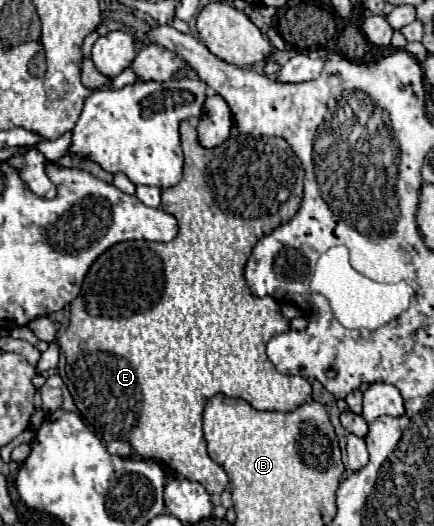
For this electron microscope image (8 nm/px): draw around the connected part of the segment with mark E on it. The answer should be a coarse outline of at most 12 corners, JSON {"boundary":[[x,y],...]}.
{"boundary":[[181,123],[169,243],[99,255],[57,345],[81,417],[211,495],[217,393],[293,411],[307,379],[243,277],[297,213],[279,137]]}

